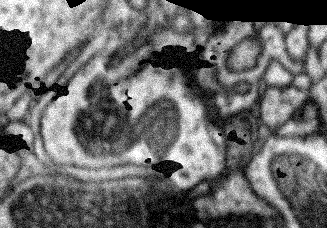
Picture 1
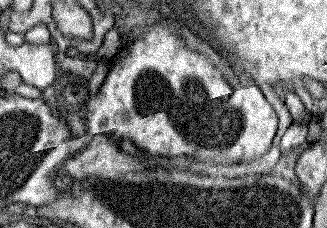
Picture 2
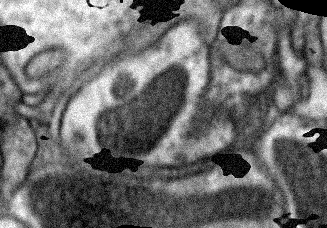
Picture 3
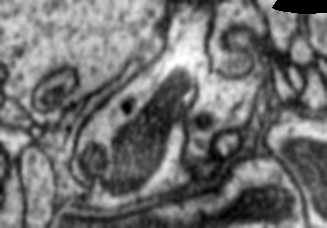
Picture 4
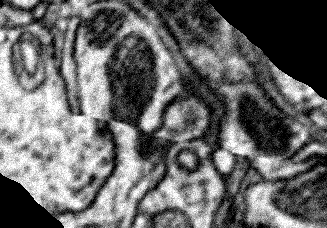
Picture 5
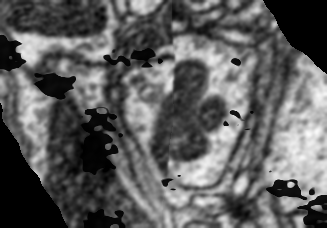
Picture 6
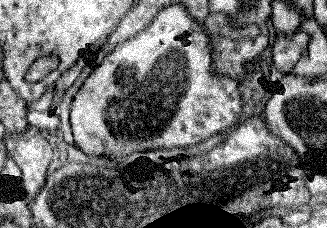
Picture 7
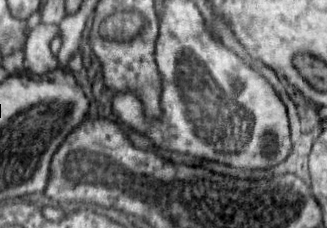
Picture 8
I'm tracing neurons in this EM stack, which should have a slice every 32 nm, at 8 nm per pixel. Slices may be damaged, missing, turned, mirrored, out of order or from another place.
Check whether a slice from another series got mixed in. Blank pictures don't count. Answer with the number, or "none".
none

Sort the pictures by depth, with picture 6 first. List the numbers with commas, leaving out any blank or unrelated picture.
6, 2, 1, 7, 3, 8, 4, 5

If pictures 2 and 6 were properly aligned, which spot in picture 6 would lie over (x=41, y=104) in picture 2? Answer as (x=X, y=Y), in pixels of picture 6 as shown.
(x=116, y=18)

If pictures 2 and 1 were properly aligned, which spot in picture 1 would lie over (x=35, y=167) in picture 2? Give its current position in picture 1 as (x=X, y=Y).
(x=294, y=212)

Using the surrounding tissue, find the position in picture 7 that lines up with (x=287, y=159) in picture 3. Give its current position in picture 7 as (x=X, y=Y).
(x=299, y=119)

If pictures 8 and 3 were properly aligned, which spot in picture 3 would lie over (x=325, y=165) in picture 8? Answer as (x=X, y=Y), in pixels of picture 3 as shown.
(x=18, y=153)

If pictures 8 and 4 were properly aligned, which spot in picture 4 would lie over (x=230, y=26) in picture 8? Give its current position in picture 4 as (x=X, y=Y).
(x=135, y=44)

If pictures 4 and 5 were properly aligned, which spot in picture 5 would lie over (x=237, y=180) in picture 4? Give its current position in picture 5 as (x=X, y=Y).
(x=225, y=128)

